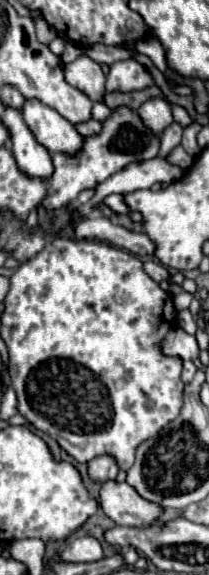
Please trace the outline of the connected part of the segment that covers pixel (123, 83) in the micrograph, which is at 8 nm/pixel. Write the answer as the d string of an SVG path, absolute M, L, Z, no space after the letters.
M127 59L127 61L117 61L111 65L105 89L107 91L133 91L133 89L145 89L149 85L153 85L153 79L147 73L147 69L135 59Z

